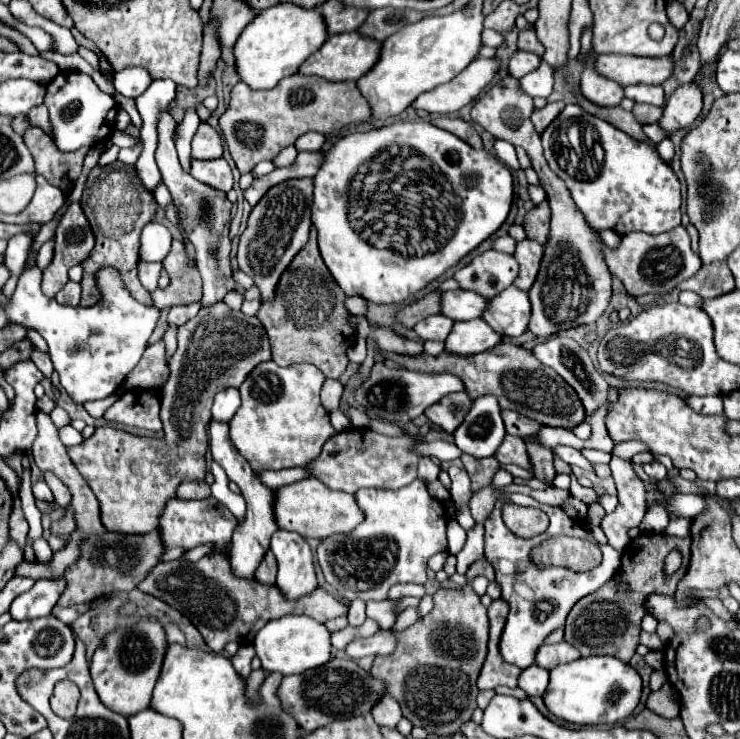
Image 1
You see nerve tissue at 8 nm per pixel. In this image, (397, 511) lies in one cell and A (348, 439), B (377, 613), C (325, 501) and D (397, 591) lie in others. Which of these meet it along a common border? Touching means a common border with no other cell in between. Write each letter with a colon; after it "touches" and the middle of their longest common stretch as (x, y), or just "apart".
A: touches (386, 488)
B: touches (376, 600)
C: touches (356, 526)
D: touches (402, 582)

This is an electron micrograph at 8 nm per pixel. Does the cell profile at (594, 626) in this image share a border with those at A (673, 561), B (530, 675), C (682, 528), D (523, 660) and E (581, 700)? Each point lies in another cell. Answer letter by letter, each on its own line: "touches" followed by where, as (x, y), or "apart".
A: touches (680, 564)
B: apart
C: touches (675, 535)
D: touches (594, 590)
E: touches (607, 655)

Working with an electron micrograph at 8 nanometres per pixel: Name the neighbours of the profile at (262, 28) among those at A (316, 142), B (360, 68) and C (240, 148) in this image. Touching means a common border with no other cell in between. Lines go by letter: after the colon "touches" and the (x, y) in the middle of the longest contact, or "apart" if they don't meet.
A: apart
B: touches (312, 54)
C: touches (266, 88)

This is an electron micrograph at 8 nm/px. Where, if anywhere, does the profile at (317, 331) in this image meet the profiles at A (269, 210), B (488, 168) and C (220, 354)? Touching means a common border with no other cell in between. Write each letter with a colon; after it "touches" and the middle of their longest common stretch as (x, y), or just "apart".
A: touches (287, 267)
B: touches (326, 264)
C: touches (266, 335)

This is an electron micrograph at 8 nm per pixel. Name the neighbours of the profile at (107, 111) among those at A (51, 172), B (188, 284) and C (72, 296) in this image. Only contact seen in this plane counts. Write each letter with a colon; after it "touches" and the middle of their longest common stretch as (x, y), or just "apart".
A: touches (68, 151)
B: apart
C: apart

